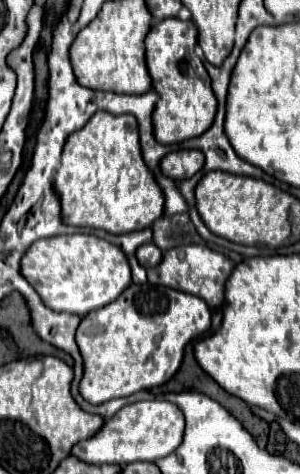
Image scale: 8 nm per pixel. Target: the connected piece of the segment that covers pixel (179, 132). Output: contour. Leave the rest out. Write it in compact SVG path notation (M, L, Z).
M167 18L151 28L145 38L147 68L153 80L153 88L159 94L159 102L153 112L155 138L161 144L179 144L183 140L201 136L211 128L217 110L217 98L211 88L211 78L195 54L199 30L193 22L179 18Z

